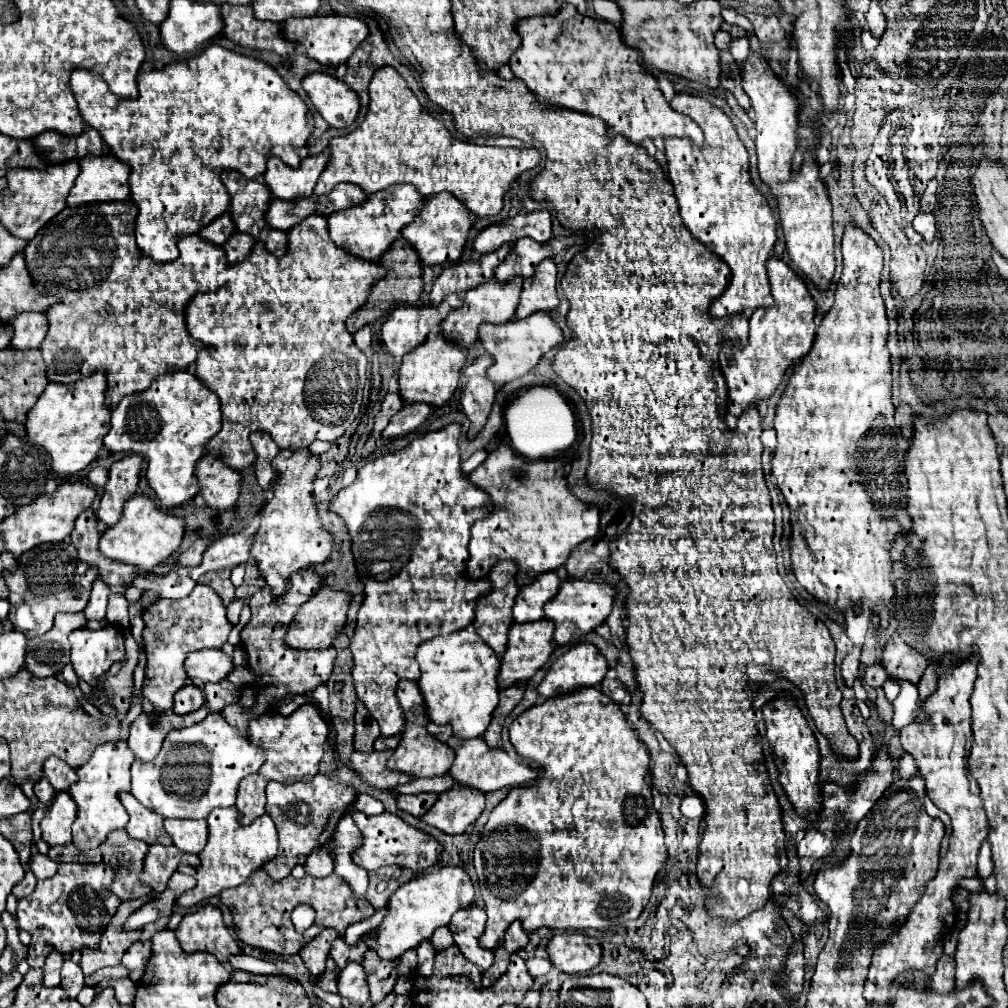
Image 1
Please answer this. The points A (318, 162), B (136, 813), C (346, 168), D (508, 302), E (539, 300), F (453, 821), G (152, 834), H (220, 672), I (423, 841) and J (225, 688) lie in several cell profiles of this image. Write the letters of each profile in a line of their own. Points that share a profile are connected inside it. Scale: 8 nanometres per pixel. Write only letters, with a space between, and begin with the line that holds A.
A
B G
C
D
E
F
H
I
J

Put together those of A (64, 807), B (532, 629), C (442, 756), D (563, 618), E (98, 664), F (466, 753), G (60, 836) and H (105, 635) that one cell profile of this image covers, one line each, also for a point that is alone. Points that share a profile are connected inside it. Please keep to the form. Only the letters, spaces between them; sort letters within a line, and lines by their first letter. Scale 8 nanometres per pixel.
A G
B
C
D
E H
F

